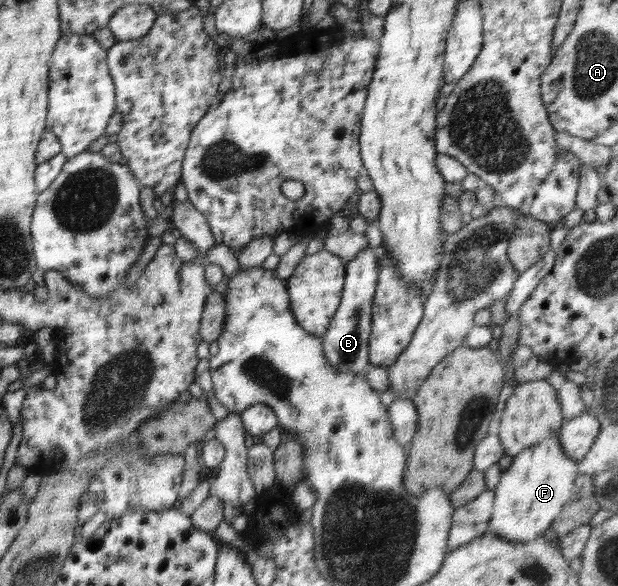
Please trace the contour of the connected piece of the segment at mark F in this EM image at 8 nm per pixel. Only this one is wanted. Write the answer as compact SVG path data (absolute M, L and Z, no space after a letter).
M560 428L540 440L538 444L526 448L513 457L512 464L500 475L500 480L494 491L493 510L489 523L488 533L494 537L510 543L526 543L544 536L546 530L551 528L551 523L558 517L562 507L566 505L572 494L574 481L579 475L577 461L566 456L560 446Z

